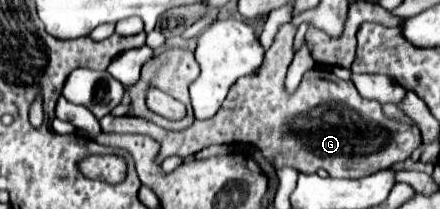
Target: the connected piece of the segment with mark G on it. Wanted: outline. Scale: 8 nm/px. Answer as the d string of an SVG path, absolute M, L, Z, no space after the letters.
M291 21L283 23L273 39L273 45L267 49L265 63L257 71L257 75L239 79L233 85L233 89L229 91L219 113L207 121L195 121L191 127L187 127L183 131L169 131L169 129L163 129L141 117L105 115L103 119L99 119L101 131L105 131L105 133L141 133L141 135L153 137L155 141L161 143L161 153L157 157L159 163L169 155L181 155L181 157L195 155L209 145L251 143L253 147L257 147L261 151L261 155L273 165L275 171L283 169L283 167L293 167L299 173L315 173L317 169L325 169L335 179L361 179L361 177L373 175L375 171L389 169L395 163L407 159L417 147L421 147L421 131L417 127L407 127L407 125L389 121L383 115L381 105L377 101L363 99L351 81L343 81L337 75L333 75L331 71L305 73L297 91L293 95L287 95L285 78L294 57L294 37L295 27L291 25Z

